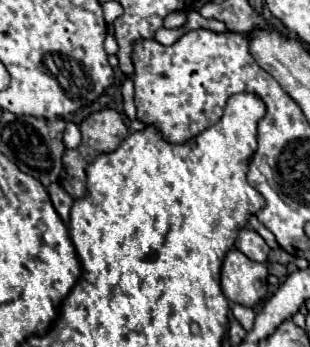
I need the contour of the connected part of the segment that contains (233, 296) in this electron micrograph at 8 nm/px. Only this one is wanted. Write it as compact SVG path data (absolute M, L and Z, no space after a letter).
M232 248L222 264L222 292L228 300L246 308L254 308L266 296L266 276L266 264L252 262L250 258L240 254L240 250Z

